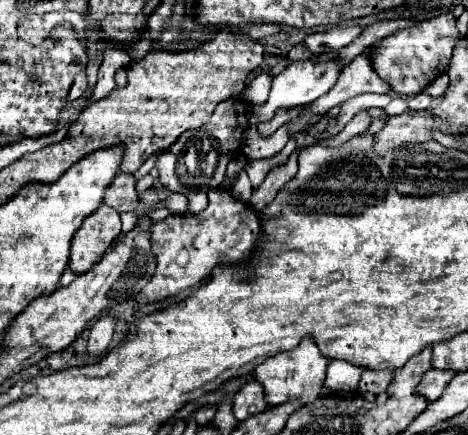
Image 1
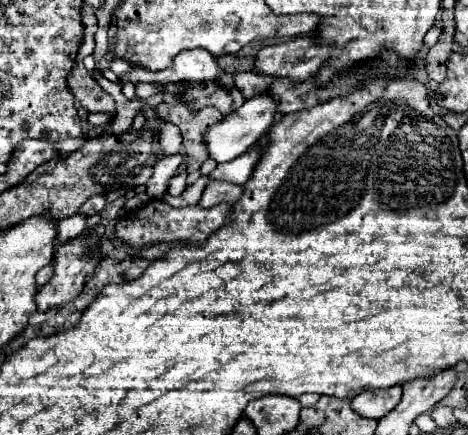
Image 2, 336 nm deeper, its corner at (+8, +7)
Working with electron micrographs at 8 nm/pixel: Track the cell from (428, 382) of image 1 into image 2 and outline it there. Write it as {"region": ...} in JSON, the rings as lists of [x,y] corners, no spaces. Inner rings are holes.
{"region":[[[392,385],[392,389],[368,389],[368,393],[360,393],[352,399],[352,409],[362,417],[382,419],[400,403],[400,387]]]}

